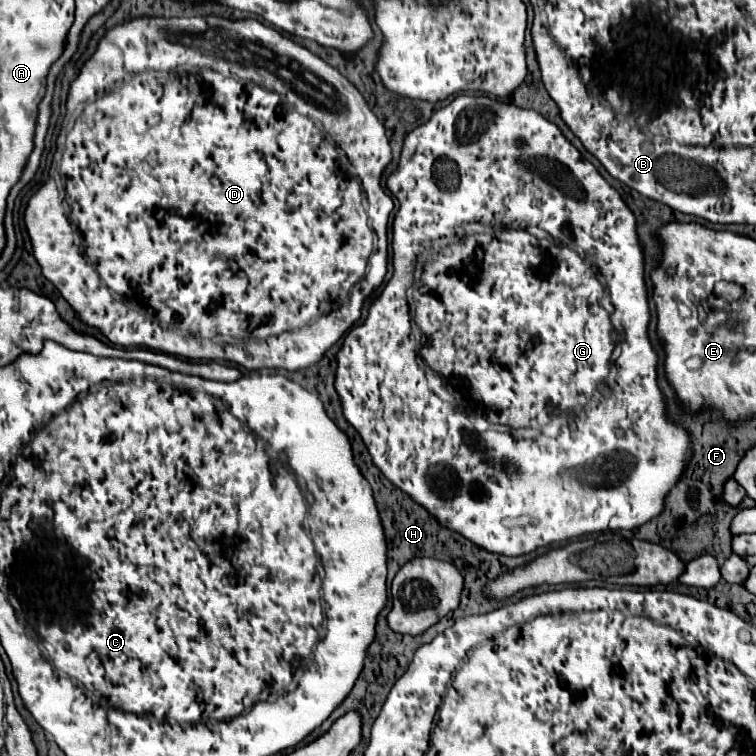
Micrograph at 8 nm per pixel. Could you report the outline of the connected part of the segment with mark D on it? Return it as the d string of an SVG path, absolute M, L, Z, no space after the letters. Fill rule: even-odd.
M143 16L143 18L133 18L133 20L129 20L129 22L125 22L125 24L119 24L119 26L115 26L115 28L109 28L109 30L107 30L107 32L105 32L105 34L103 34L103 38L101 38L101 40L99 40L99 44L97 44L97 50L95 50L95 52L93 52L93 56L91 56L91 58L89 58L89 60L85 60L85 64L83 64L83 66L81 66L81 70L79 70L79 74L77 74L77 78L75 78L75 80L73 80L73 82L71 82L71 84L69 84L69 96L67 96L67 106L83 106L83 108L81 108L81 114L79 114L79 118L77 118L77 120L75 120L75 124L73 124L73 128L71 128L71 130L69 130L69 132L67 132L67 140L65 140L65 150L63 150L63 158L61 158L61 166L59 166L59 172L61 172L61 176L65 176L65 180L67 180L67 188L65 188L65 192L61 192L61 190L59 190L59 188L57 188L57 184L55 184L55 180L53 180L53 178L49 178L49 180L47 180L47 182L45 182L45 184L43 184L43 186L41 186L41 188L39 188L39 190L37 190L37 192L35 192L35 194L33 194L33 196L31 196L31 198L29 198L29 202L27 202L27 208L25 208L25 226L27 226L27 234L29 234L29 238L31 238L31 246L33 246L33 256L35 256L35 260L37 260L37 262L39 262L39 266L41 266L41 272L43 272L43 276L45 276L45 278L47 278L47 280L49 280L49 282L51 282L51 284L53 284L53 286L55 286L55 288L57 288L57 290L59 290L59 292L61 292L61 296L63 296L63 298L65 298L65 300L67 300L67 302L69 302L69 306L71 306L71 308L73 308L73 310L75 310L75 312L77 312L77 316L79 316L79 320L81 320L81 322L83 322L83 324L87 324L87 326L91 326L91 328L97 328L97 330L99 330L99 332L101 332L101 334L103 334L103 336L105 336L105 338L107 338L107 340L109 340L109 342L111 342L111 344L117 344L117 346L123 346L123 348L143 348L143 346L145 346L145 348L147 348L147 350L161 350L161 352L163 352L163 354L171 354L171 356L177 356L177 358L187 358L187 360L223 360L223 362L233 362L233 364L239 364L239 366L243 366L243 368L247 368L247 370L261 370L261 368L275 368L275 370L289 370L289 372L295 372L295 370L303 370L303 368L309 368L309 366L311 366L311 364L317 364L317 362L319 362L319 360L321 360L321 358L323 358L323 356L325 356L325 352L327 352L327 350L329 350L329 348L331 348L331 346L333 346L333 344L337 344L337 342L339 342L339 338L341 338L341 336L343 336L343 334L345 334L345 332L347 332L347 330L349 330L349 328L351 328L351 326L353 326L353 324L355 324L355 322L357 322L357 320L359 320L359 318L361 318L361 308L363 308L363 302L365 302L365 298L367 298L367 296L371 296L371 292L375 292L375 290L377 290L377 288L379 288L379 286L381 286L381 284L383 284L383 280L385 280L385 274L387 274L387 222L389 222L389 214L391 214L391 210L393 210L393 200L391 200L391 198L389 198L389 196L387 196L387 194L385 194L385 190L383 190L383 188L381 188L381 176L383 176L383 172L385 172L385 168L387 168L387 166L389 166L389 164L391 164L391 158L393 158L393 156L391 156L391 146L389 146L389 138L387 138L387 134L385 134L385 126L383 126L383 124L381 124L381 122L379 122L379 120L377 120L377 116L375 116L375 114L373 114L373 112L371 112L371 108L369 108L369 106L367 106L367 102L365 102L365 98L363 98L363 96L361 96L361 92L359 92L359 90L357 90L357 88L355 88L355 86L353 86L353 84L349 84L349 80L347 80L347 78L345 78L345 76L341 76L341 74L339 74L339 72L337 72L337 70L335 70L335 68L333 68L333 66L329 66L329 64L327 64L327 62L325 62L325 60L321 60L321 58L319 58L319 56L315 56L315 54L313 54L313 52L309 52L309 50L307 50L307 48L303 48L303 46L301 46L301 44L297 44L297 42L293 42L293 40L291 40L291 38L287 38L287 36L283 36L283 34L281 34L281 32L279 32L279 30L275 30L275 28L273 28L273 26L267 26L267 24L263 24L263 22L259 22L259 20L255 20L255 18L241 18L241 20L227 20L227 18L215 18L215 20L219 20L219 26L215 26L215 28L207 28L207 30L203 30L203 32L201 32L201 34L195 34L195 32L191 32L191 30L173 30L173 28L171 28L171 24L169 24L169 22L171 22L171 18L159 18L159 16ZM197 36L201 36L201 40L199 40L199 42L189 42L189 38L197 38ZM107 70L111 70L111 72L113 72L113 76L107 76ZM335 94L337 94L337 98L339 98L339 102L337 102L337 106L335 106L335 100L333 100L333 96L335 96ZM75 228L77 228L77 230L79 230L79 232L81 232L81 234L83 234L83 236L87 236L87 234L89 234L89 260L87 260L87 256L85 256L85 254L83 254L83 252L81 252L81 250L79 250L79 246L77 246L77 244L75 244ZM219 336L223 336L223 338L233 338L233 340L229 340L229 342L217 342L217 340L215 340L215 338L219 338Z

